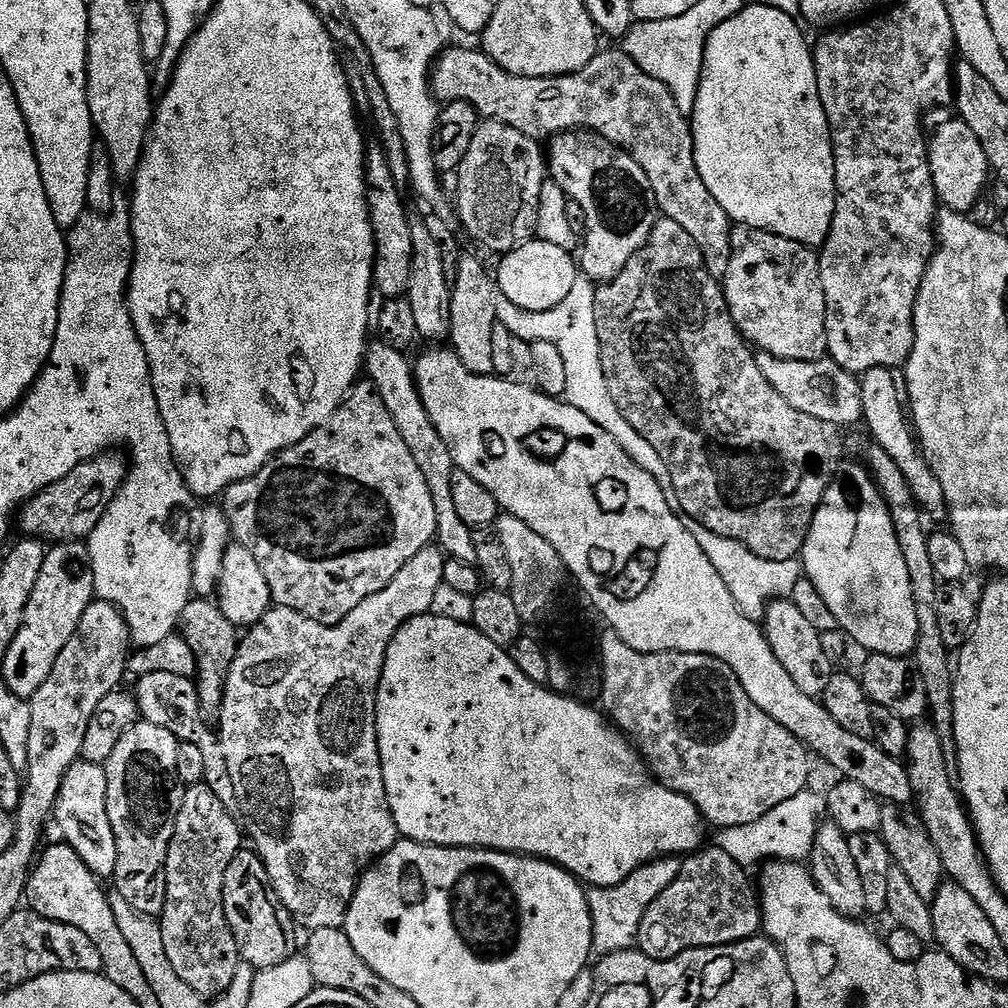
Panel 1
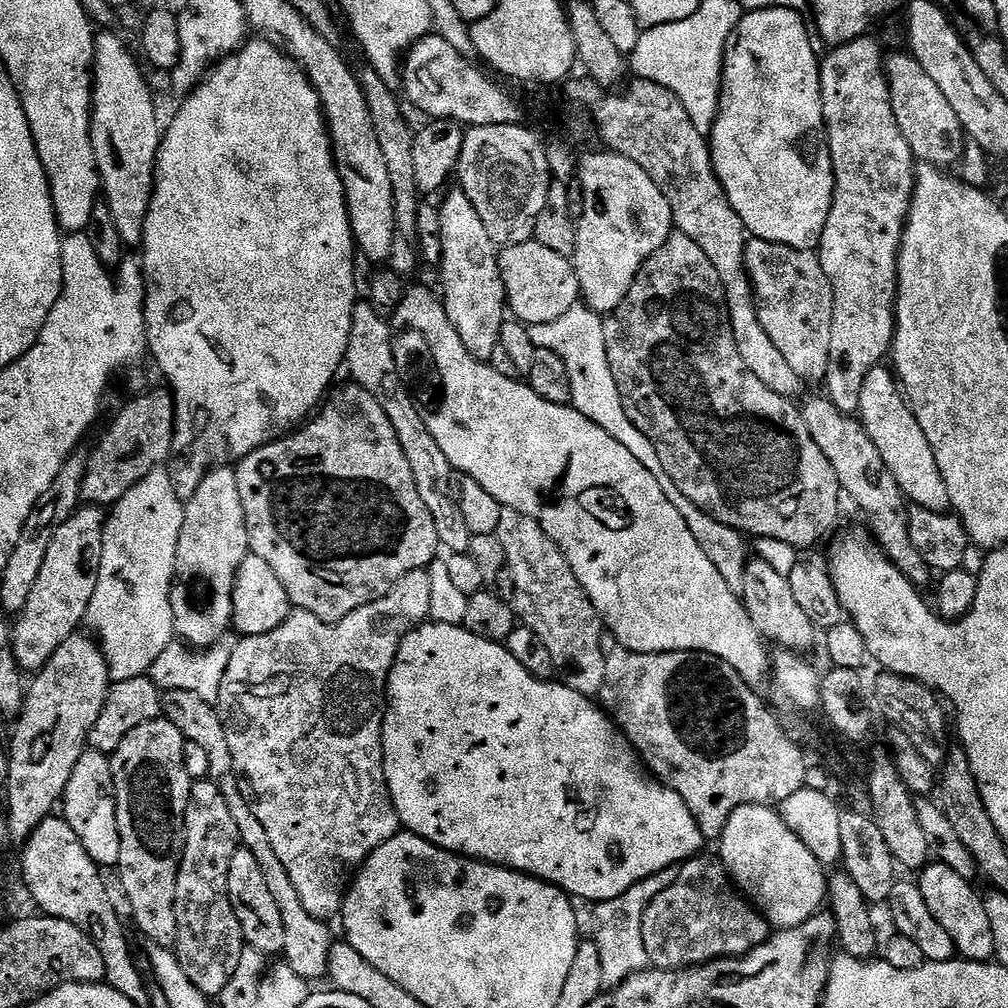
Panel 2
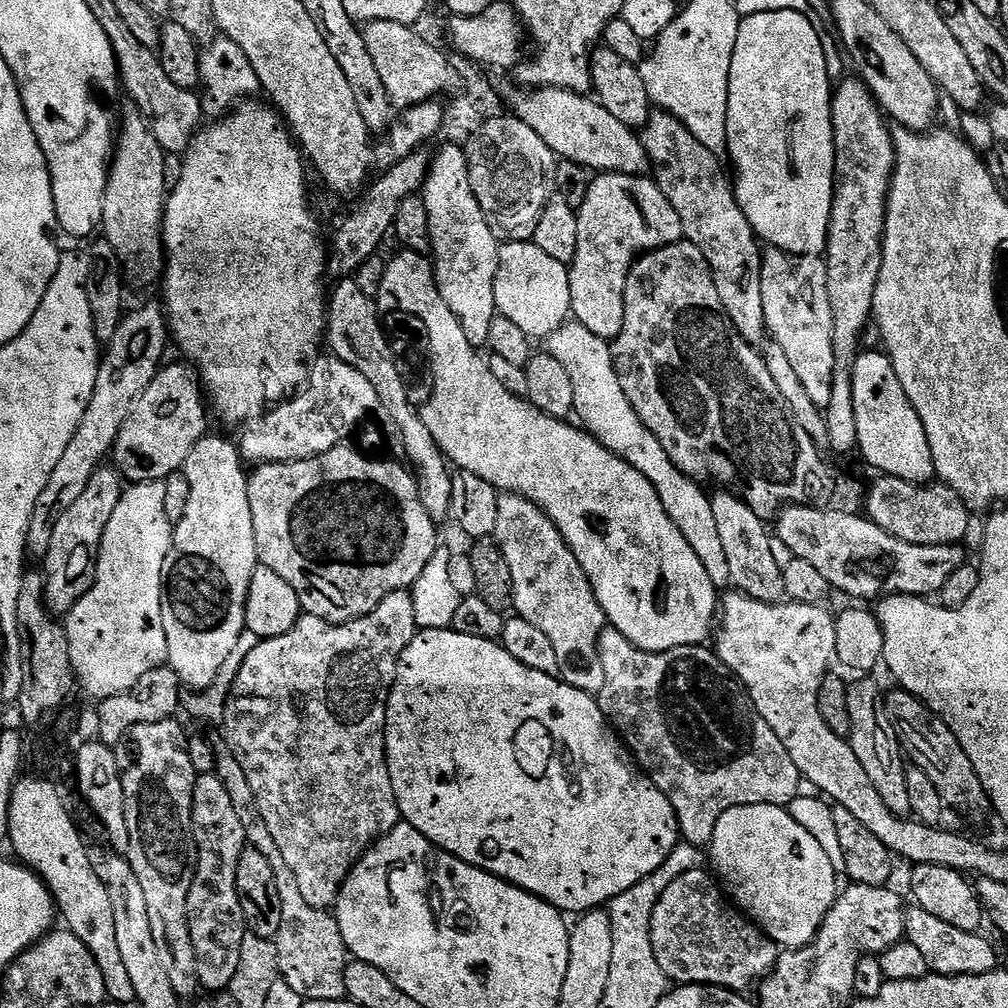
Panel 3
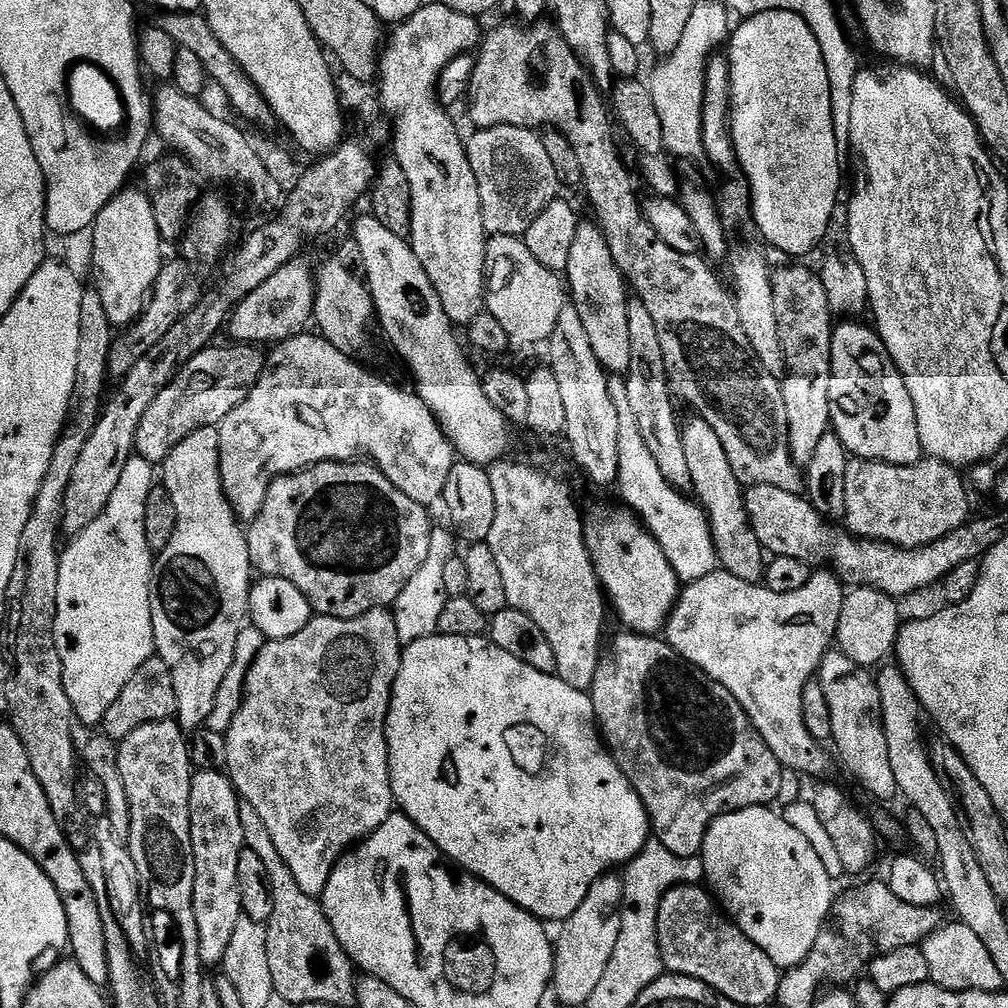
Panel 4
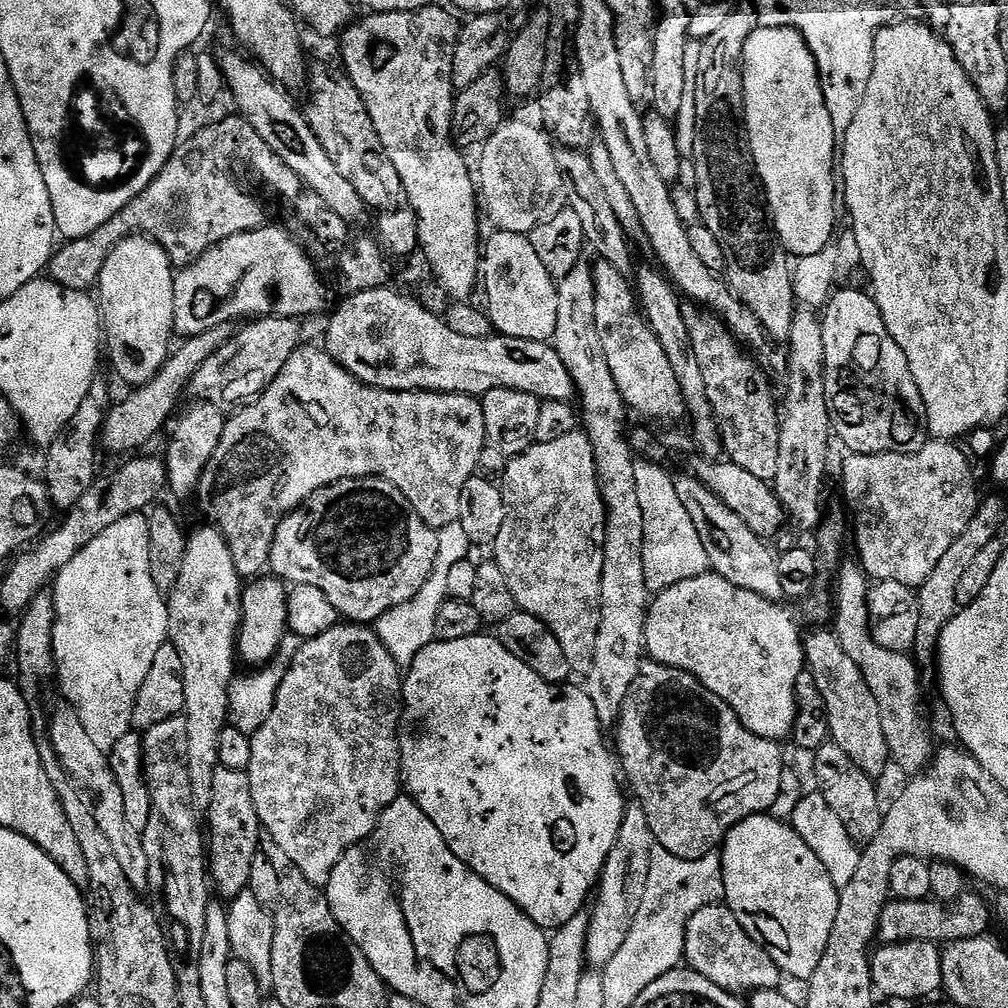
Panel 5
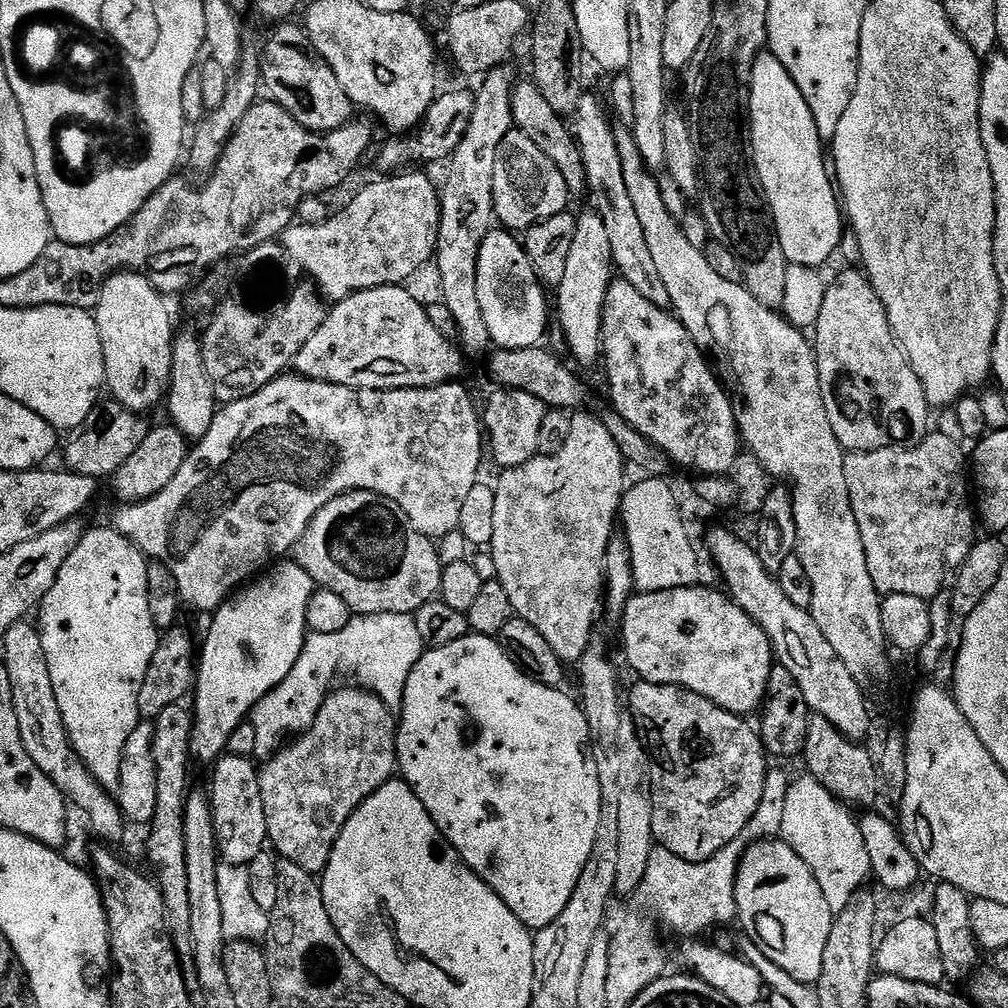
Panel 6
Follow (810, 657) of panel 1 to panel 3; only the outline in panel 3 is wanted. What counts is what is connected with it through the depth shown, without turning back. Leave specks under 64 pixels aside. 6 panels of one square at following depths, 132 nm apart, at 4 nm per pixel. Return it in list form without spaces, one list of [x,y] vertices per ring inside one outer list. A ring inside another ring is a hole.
[[[720,490],[717,496],[711,497],[711,502],[718,535],[726,553],[726,563],[730,566],[731,587],[767,604],[783,601],[784,570],[778,566],[778,562],[774,562],[773,537],[769,529],[768,532],[764,529],[767,528],[765,521],[731,490]]]

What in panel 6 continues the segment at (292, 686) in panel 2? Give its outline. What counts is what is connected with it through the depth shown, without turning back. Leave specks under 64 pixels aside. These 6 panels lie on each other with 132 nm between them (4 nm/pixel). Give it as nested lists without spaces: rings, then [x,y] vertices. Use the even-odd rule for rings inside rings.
[[[359,686],[337,687],[328,693],[323,706],[307,731],[299,733],[293,744],[285,743],[276,755],[265,759],[260,773],[262,806],[266,810],[266,826],[271,847],[283,859],[294,862],[302,870],[323,873],[334,842],[350,814],[374,790],[397,775],[396,730],[393,713],[373,692]]]

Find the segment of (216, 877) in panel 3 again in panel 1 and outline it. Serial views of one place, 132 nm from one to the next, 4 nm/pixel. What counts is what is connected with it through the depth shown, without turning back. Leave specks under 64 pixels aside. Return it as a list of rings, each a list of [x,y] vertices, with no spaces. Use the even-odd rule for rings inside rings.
[[[194,784],[185,791],[174,826],[174,838],[164,863],[162,886],[166,890],[166,898],[158,923],[162,930],[162,942],[166,945],[166,958],[174,963],[178,978],[182,978],[182,982],[187,982],[206,998],[215,998],[224,993],[234,978],[234,970],[238,970],[242,962],[234,934],[226,922],[224,909],[226,866],[230,866],[230,862],[234,862],[236,855],[242,851],[240,836],[242,840],[241,821],[226,806],[222,806],[218,794],[214,794],[214,790],[210,790],[207,784]]]

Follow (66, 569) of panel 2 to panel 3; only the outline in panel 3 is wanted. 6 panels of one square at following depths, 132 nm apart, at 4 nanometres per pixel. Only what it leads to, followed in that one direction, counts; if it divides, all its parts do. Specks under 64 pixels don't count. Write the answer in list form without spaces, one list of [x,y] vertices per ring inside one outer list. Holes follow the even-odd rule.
[[[101,466],[90,478],[86,490],[78,494],[73,504],[56,520],[50,534],[50,550],[42,558],[44,602],[49,612],[67,614],[88,592],[96,574],[94,557],[100,549],[100,539],[118,506],[122,495],[122,477],[115,467]],[[108,467],[108,468],[107,468]],[[61,612],[61,613],[60,613]]]

